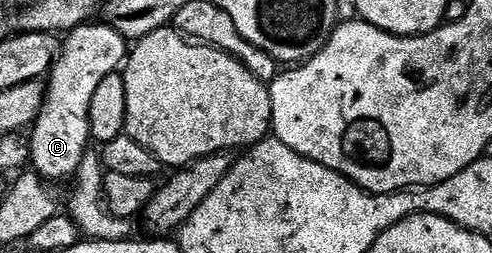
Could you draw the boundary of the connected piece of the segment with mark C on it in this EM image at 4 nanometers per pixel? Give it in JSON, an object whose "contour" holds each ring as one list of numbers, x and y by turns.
{"contour":[[90,21,64,36,61,51,47,76,45,100,41,106,41,112,37,115,36,121,31,124,33,135,28,136,31,167,40,177,59,183,61,179,76,176,79,165,91,143,89,113,91,97,95,97,95,85,99,85,99,81,103,81,103,77,107,77,112,71,118,70,126,59,127,41,115,28,110,27,104,21]]}

